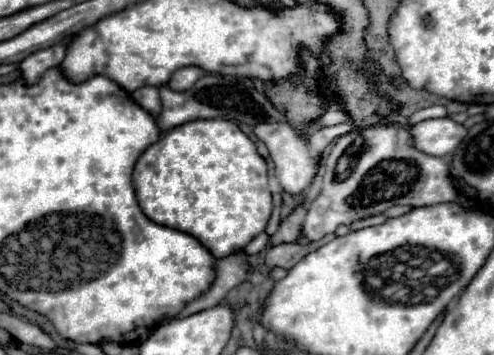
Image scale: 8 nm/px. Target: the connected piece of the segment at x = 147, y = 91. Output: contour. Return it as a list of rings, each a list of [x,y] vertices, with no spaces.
[[[151,85],[141,87],[141,89],[133,91],[131,97],[135,99],[135,103],[139,103],[151,115],[155,115],[155,111],[159,111],[159,87],[151,87]]]

